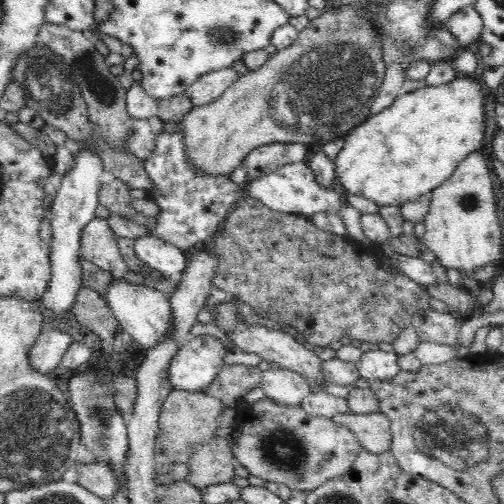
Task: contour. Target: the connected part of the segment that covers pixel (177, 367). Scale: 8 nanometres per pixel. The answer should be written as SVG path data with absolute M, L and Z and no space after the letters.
M204 334L188 338L188 342L174 354L170 366L170 380L174 390L202 392L212 386L212 380L226 368L226 354L230 348L216 336Z

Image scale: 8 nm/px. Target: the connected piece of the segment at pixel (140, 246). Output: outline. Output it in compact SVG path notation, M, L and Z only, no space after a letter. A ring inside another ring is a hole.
M156 234L140 236L134 244L134 250L138 254L138 260L142 260L150 268L162 272L172 282L180 282L180 278L188 266L186 258L182 256L182 250L164 242Z

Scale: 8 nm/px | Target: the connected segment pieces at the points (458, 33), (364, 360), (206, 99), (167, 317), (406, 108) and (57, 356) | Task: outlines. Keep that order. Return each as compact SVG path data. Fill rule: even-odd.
M466 6L460 12L452 14L452 18L446 24L446 30L450 38L454 38L462 48L480 44L480 36L484 30L484 22L474 6Z
M366 350L360 360L356 362L358 374L364 380L380 380L388 382L396 374L402 372L398 366L398 354L396 352L382 352L382 350Z
M228 66L216 72L208 72L200 76L184 94L192 100L194 106L208 106L216 102L232 84L236 84L242 76L238 76L236 68Z
M112 280L102 294L108 308L112 310L114 318L120 322L122 330L132 336L136 348L154 348L160 338L166 336L168 328L172 326L172 306L170 298L162 294L158 288L150 288L144 284L134 284L130 280Z
M478 78L468 80L452 80L444 86L424 86L412 94L404 94L396 98L396 102L366 120L362 126L354 128L346 136L346 144L342 152L334 158L336 164L336 184L342 192L352 192L356 196L364 196L372 200L378 208L382 206L402 206L412 202L424 194L430 194L438 186L442 186L452 174L456 166L464 160L466 154L482 148L484 140L484 100L480 92L482 82Z
M46 326L38 334L36 344L32 346L28 358L32 360L32 366L38 368L40 376L48 376L54 368L58 368L62 364L62 358L72 342L74 340L68 332Z

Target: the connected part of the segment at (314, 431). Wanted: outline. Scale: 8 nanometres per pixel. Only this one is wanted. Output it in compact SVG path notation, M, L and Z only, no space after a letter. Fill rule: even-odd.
M266 398L252 402L252 406L240 400L234 410L234 458L252 476L264 478L266 482L286 484L292 490L310 494L318 486L324 486L324 482L348 472L362 452L358 438L346 426L340 426L330 418L310 416L302 406L282 406L272 398Z

